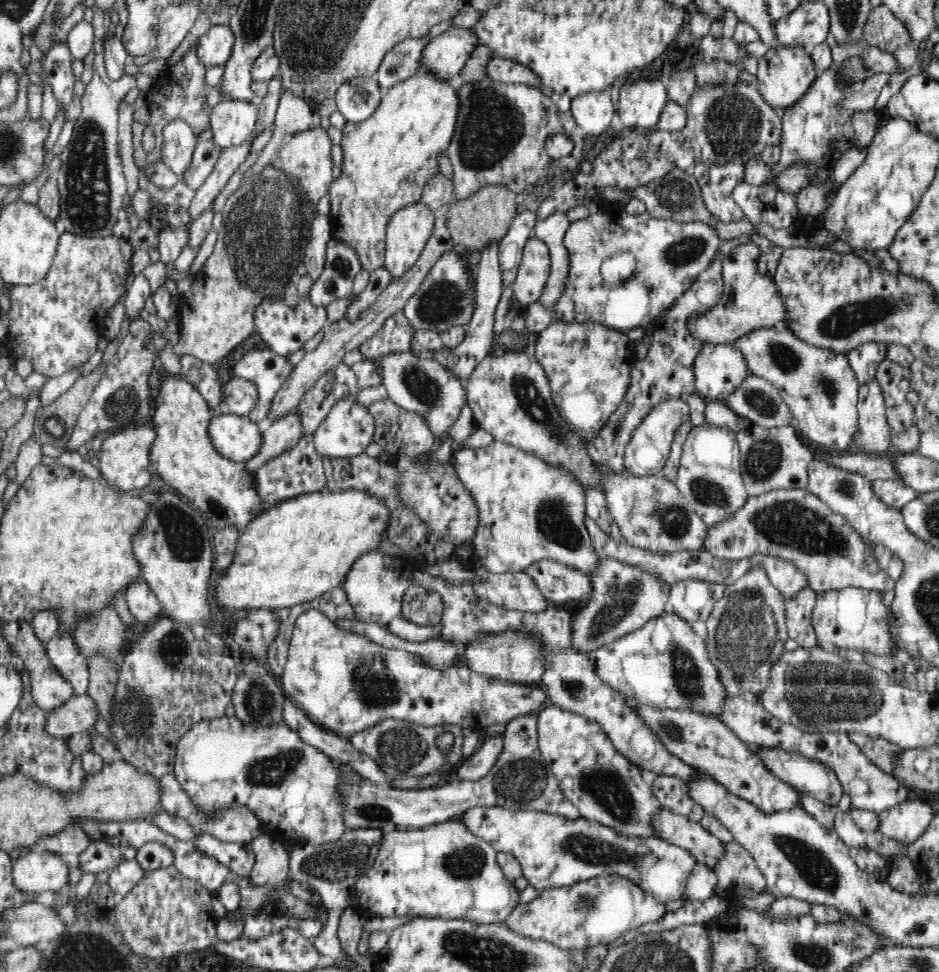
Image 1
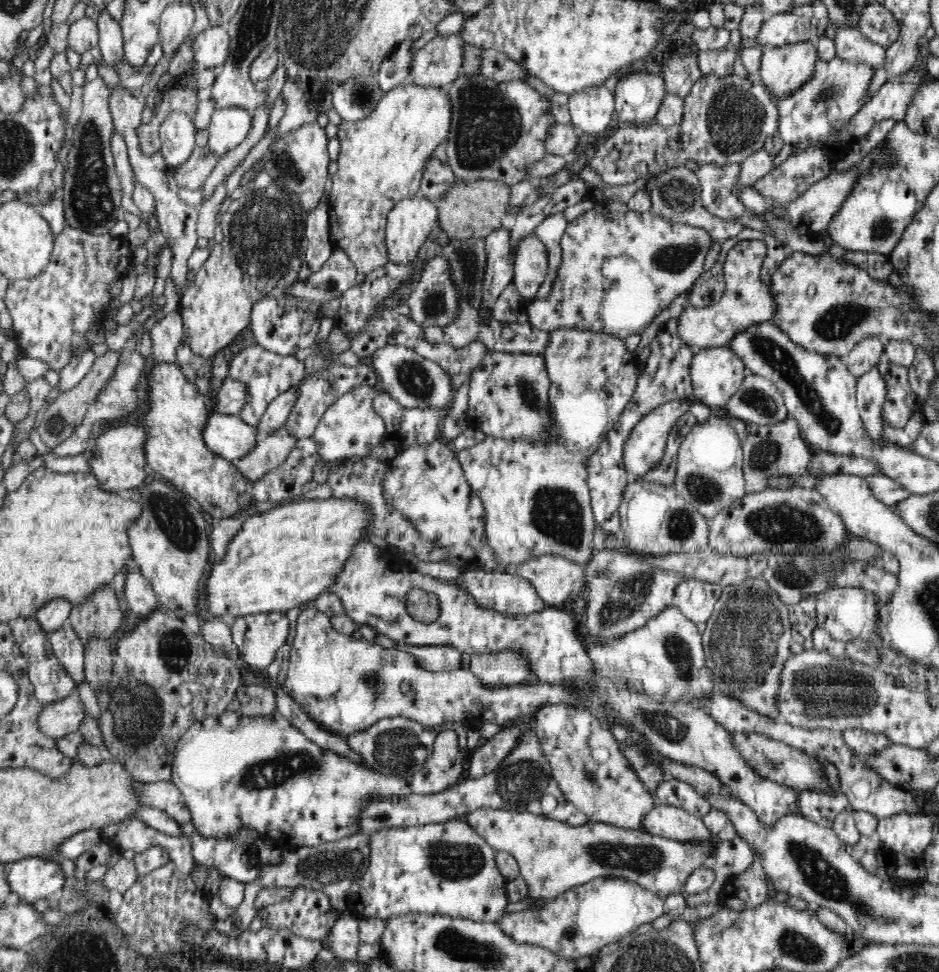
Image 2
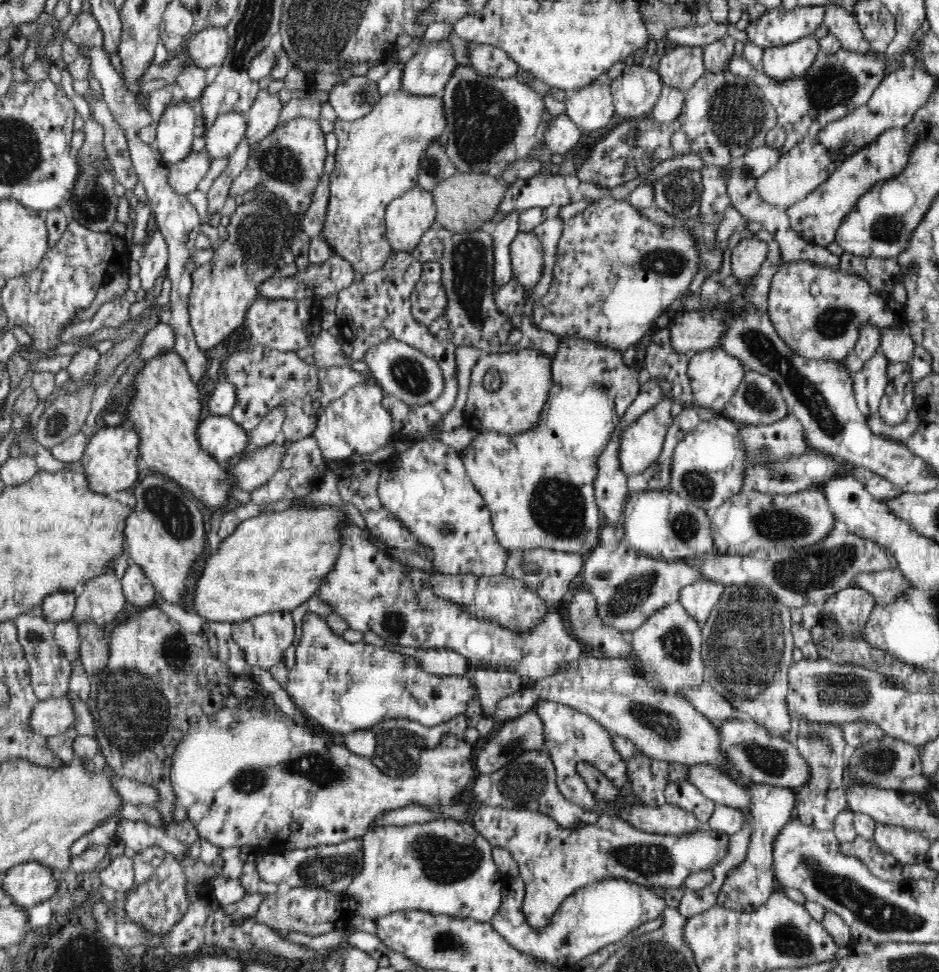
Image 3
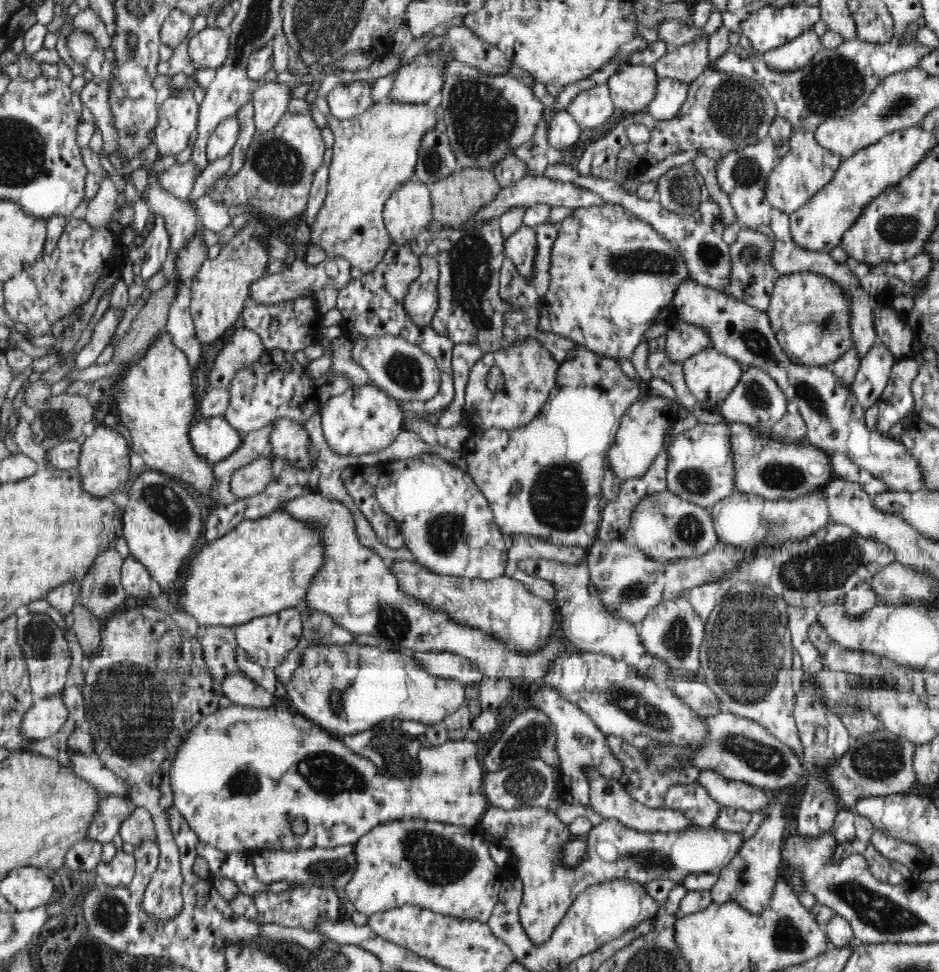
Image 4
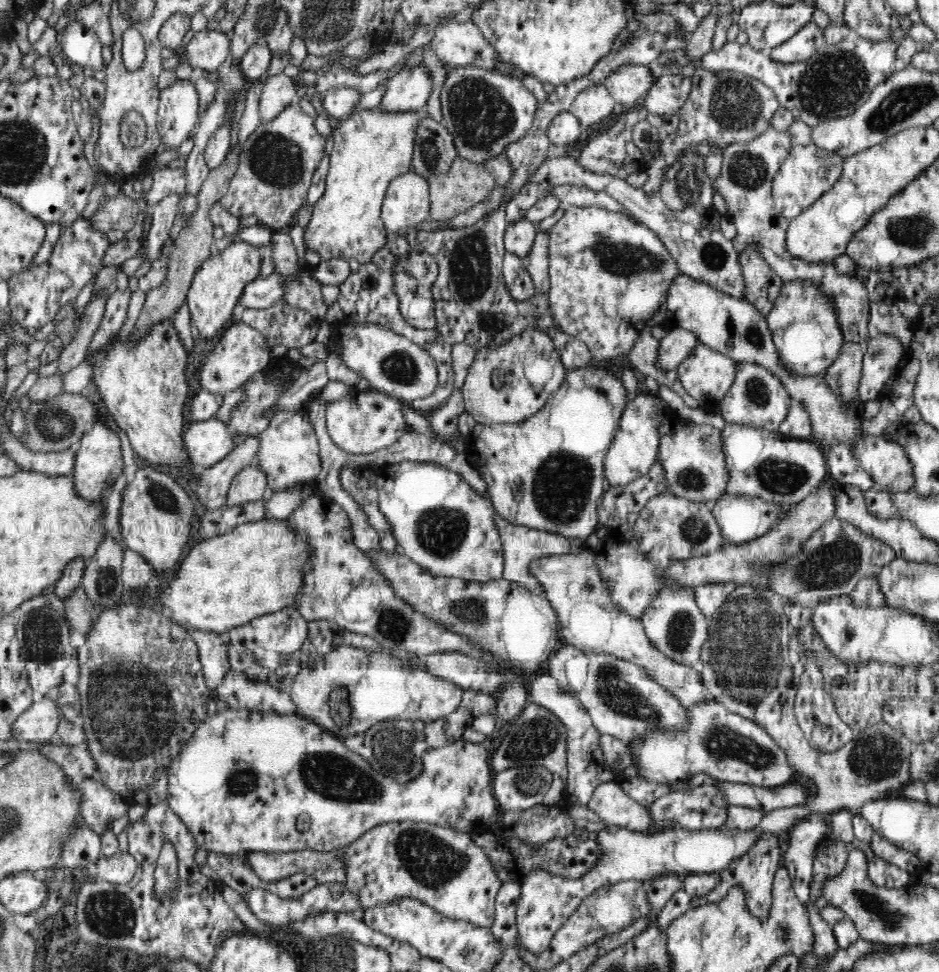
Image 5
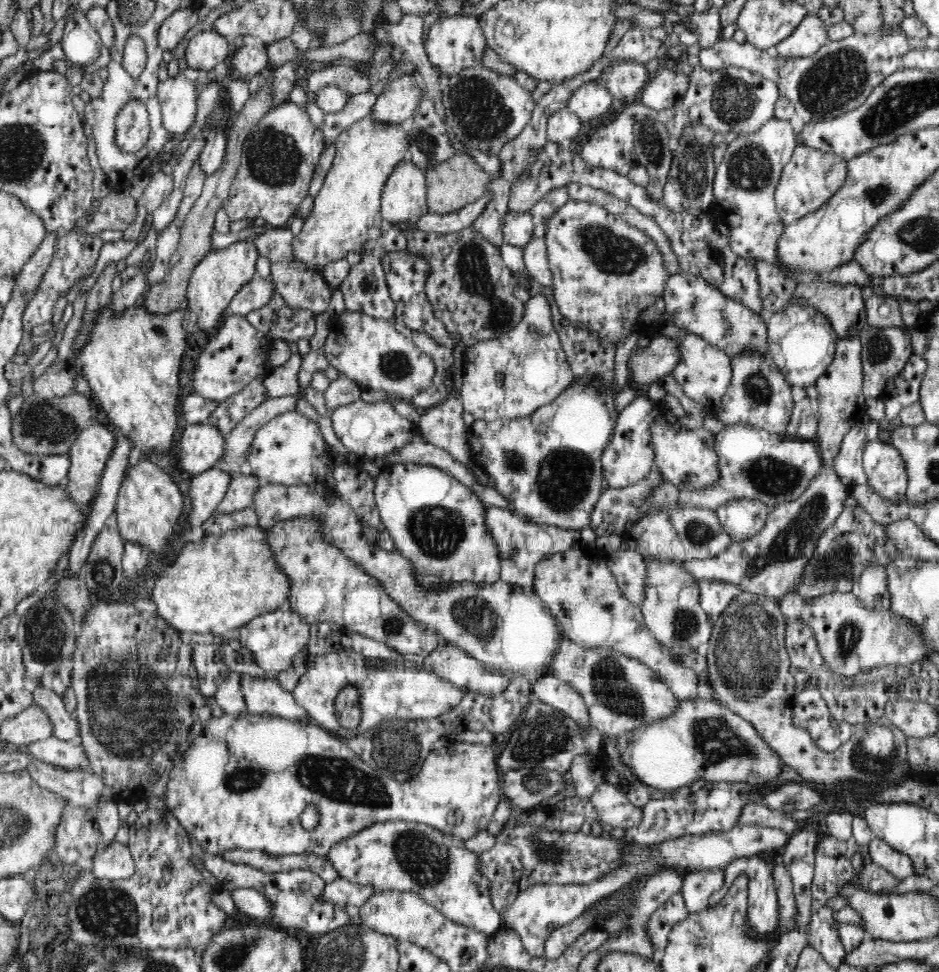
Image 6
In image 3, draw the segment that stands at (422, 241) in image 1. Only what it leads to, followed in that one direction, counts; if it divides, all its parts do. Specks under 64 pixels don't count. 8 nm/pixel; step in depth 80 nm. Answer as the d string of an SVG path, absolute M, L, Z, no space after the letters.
M418 184L410 190L403 191L396 199L387 203L385 210L385 236L389 240L391 250L395 252L410 252L418 246L422 235L430 229L436 218L436 209L431 191L426 191Z

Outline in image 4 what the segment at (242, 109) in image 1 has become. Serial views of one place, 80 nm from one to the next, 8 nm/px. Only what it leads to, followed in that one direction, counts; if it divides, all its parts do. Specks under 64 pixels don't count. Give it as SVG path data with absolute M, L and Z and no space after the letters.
M237 115L225 118L218 123L207 142L206 154L209 162L220 160L231 153L240 132L239 124Z

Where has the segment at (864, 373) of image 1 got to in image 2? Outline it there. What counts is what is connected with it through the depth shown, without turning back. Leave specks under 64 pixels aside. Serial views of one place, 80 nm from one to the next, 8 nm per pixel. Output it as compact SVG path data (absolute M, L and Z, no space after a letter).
M870 336L862 338L859 344L841 360L855 377L860 377L878 365L884 352L885 341L878 336Z

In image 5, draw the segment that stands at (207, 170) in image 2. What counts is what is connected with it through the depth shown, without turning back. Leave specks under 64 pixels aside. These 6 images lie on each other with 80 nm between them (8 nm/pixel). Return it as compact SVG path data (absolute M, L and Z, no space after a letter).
M169 166L153 174L152 185L145 196L147 202L156 206L162 198L171 194L179 194L182 199L186 195L185 168L170 168Z

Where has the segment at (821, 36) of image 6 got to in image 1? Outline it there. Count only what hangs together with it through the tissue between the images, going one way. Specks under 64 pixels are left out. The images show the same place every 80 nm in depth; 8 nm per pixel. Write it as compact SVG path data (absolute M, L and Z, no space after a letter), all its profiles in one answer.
M804 46L768 48L766 54L758 59L756 78L762 96L770 106L785 109L796 99L804 96L804 92L811 88L817 76L817 69L813 63L811 53Z

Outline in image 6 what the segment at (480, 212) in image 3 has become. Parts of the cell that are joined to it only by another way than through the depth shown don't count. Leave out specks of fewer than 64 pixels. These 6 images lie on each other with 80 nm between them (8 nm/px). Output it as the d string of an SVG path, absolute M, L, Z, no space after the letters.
M460 152L452 156L446 162L440 162L436 166L428 166L425 173L427 207L432 214L448 214L456 212L466 204L476 202L486 193L486 184L493 175L488 174L472 156Z

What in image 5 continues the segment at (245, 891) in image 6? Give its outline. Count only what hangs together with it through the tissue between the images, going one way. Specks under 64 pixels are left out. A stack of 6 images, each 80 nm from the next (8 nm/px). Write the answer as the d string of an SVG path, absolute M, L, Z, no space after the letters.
M335 882L316 885L308 892L302 894L302 896L293 899L282 899L266 889L258 888L245 892L244 897L246 897L244 902L246 902L247 906L261 923L274 925L275 927L301 922L307 917L324 912L352 913L354 909L362 906L360 899L357 898L357 894L352 892L345 884L336 884Z

